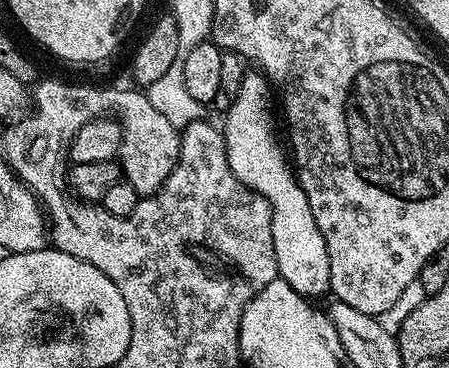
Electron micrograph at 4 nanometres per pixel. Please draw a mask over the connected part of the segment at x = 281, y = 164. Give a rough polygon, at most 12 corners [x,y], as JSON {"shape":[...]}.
{"shape":[[265,74],[224,114],[236,178],[272,208],[278,277],[330,288],[328,248],[274,123]]}

